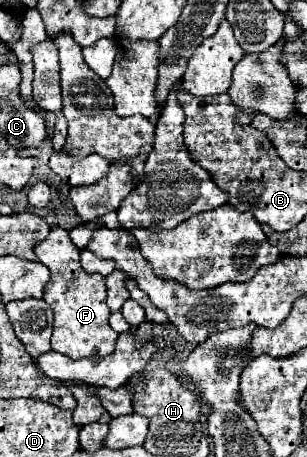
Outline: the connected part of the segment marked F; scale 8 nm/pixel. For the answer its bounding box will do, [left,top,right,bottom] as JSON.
[35,227,117,359]

